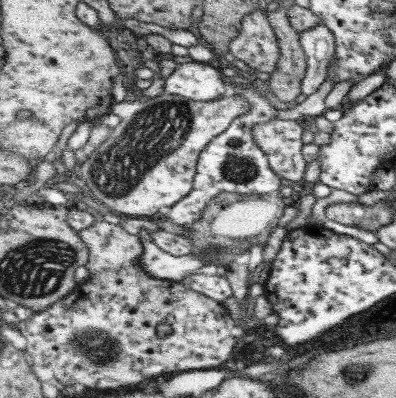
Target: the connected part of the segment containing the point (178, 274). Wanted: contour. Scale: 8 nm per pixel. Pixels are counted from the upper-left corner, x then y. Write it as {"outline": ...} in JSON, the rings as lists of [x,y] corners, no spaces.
{"outline":[[[145,238],[142,240],[145,248],[141,259],[143,270],[157,279],[183,282],[183,279],[195,273],[197,268],[213,264],[210,262],[212,255],[195,252],[186,256],[172,256],[157,246],[155,241],[145,240]]]}

